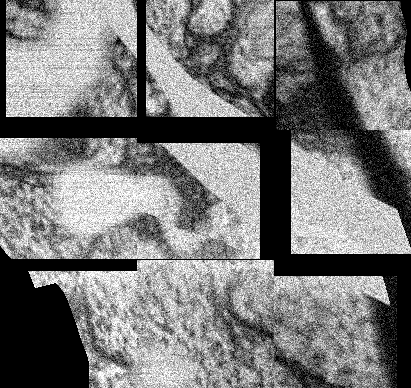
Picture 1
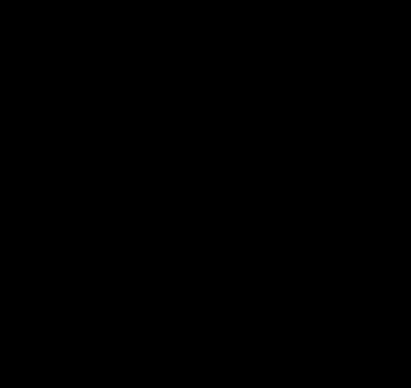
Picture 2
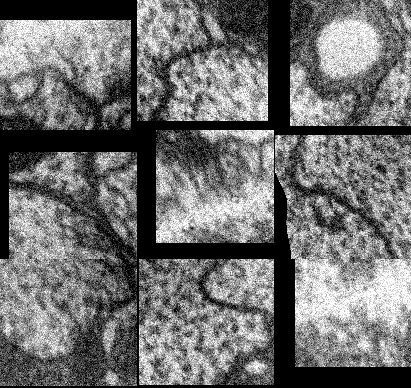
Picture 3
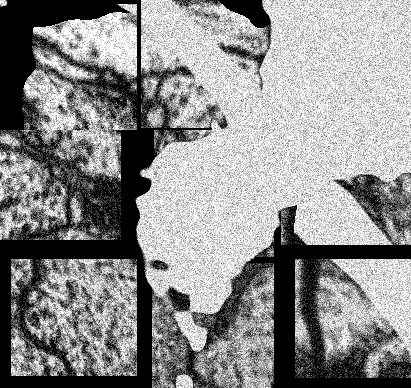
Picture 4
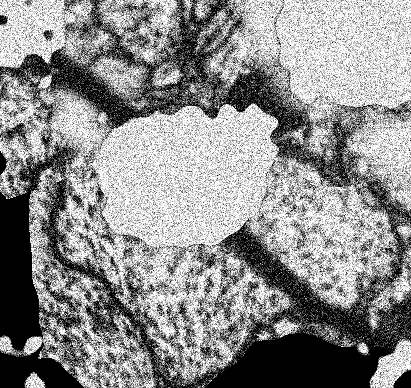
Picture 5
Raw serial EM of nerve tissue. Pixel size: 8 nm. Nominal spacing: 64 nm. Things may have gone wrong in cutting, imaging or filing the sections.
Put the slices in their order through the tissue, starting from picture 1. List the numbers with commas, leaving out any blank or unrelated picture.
1, 5, 4, 3

